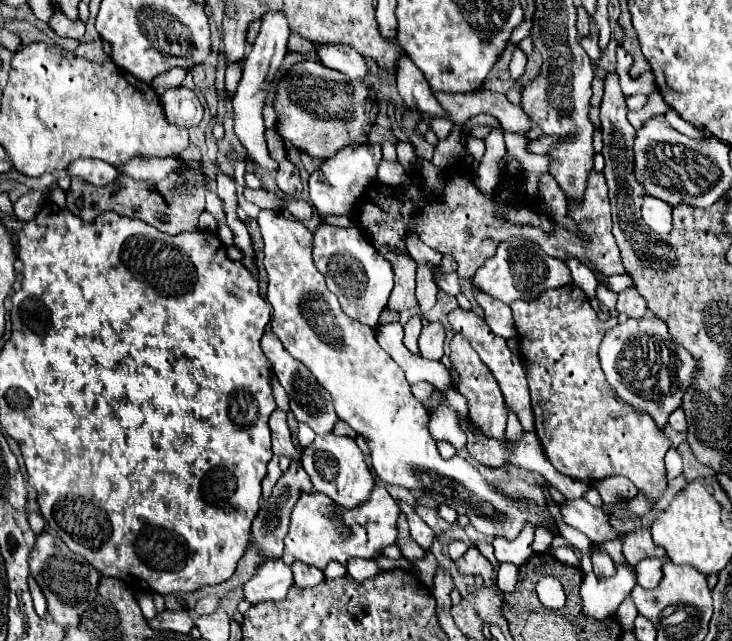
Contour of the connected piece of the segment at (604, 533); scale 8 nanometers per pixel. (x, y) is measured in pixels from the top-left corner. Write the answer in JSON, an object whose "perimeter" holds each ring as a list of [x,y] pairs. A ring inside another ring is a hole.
{"perimeter":[[[584,499],[566,501],[564,505],[560,505],[560,509],[564,521],[582,531],[592,543],[612,541],[620,537],[620,533],[610,525],[610,517],[600,507],[592,507]]]}

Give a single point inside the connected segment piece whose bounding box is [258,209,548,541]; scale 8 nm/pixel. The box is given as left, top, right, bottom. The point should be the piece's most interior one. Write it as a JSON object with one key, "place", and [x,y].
{"place":[370,393]}

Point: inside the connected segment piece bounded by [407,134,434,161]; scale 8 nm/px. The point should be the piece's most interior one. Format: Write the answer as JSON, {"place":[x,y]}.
{"place":[423,150]}

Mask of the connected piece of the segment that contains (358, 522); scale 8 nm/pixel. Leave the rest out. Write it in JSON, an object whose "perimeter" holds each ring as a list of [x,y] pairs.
{"perimeter":[[[375,485],[370,499],[354,509],[338,507],[328,495],[312,491],[302,493],[298,499],[292,519],[290,519],[290,531],[284,539],[284,557],[282,561],[286,565],[292,565],[294,561],[302,561],[306,565],[314,565],[318,569],[324,569],[332,559],[340,565],[346,565],[348,559],[362,557],[362,559],[374,559],[382,555],[382,549],[396,543],[398,537],[398,515],[400,509],[390,493],[381,486]]]}

